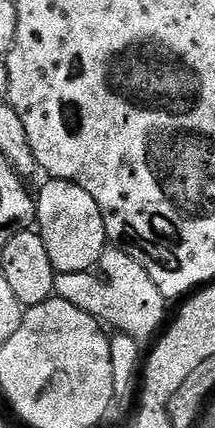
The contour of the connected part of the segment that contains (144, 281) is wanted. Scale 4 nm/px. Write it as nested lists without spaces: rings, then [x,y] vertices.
[[[111,245],[103,252],[98,270],[103,271],[107,279],[98,279],[91,271],[56,274],[54,298],[69,301],[69,305],[77,305],[77,309],[89,313],[108,328],[115,327],[111,329],[118,334],[128,335],[140,341],[146,341],[150,335],[158,336],[168,318],[169,301],[163,296],[161,289],[153,285],[153,277],[149,277],[145,268],[137,265],[137,261],[133,261],[127,251]]]

